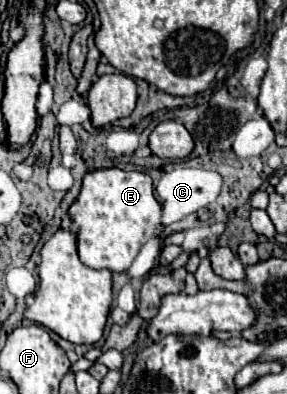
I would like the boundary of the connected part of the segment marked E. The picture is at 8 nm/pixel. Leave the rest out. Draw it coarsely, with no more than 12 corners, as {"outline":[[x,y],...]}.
{"outline":[[86,173],[78,257],[124,273],[160,225],[146,173]]}

